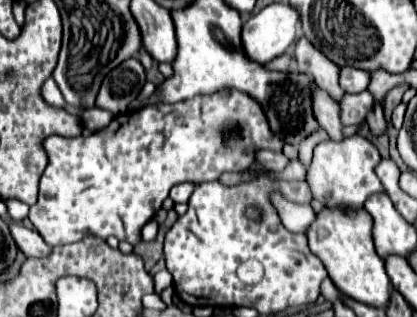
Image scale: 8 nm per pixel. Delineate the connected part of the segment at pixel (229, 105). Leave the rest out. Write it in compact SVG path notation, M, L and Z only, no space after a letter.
M222 89L222 91L216 91L212 95L202 95L194 97L188 101L180 101L180 103L174 103L174 105L152 105L152 107L144 107L144 109L138 109L138 111L128 111L128 113L122 113L118 117L112 119L112 123L108 127L104 127L102 131L98 133L92 133L88 137L74 137L74 139L68 139L68 137L58 137L58 135L52 135L44 141L44 149L48 153L48 167L40 179L40 197L38 197L38 203L34 207L30 207L30 221L34 225L34 229L44 237L44 241L48 245L66 245L66 243L74 243L74 241L80 241L84 239L84 235L96 235L96 237L118 237L120 241L128 241L132 245L136 245L140 241L140 231L144 227L144 223L148 223L154 213L160 209L162 201L168 197L168 191L176 185L176 183L184 183L184 181L190 181L190 183L204 183L204 181L216 181L224 171L242 171L246 167L250 167L254 163L254 153L256 149L272 149L272 151L282 151L282 139L276 137L266 121L266 115L260 107L260 103L250 97L248 93L242 93L238 89Z

